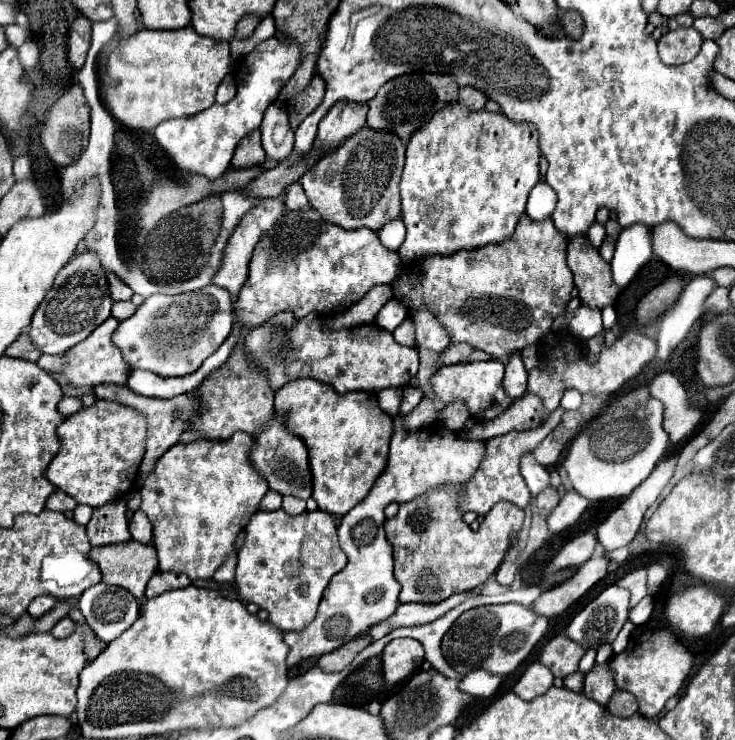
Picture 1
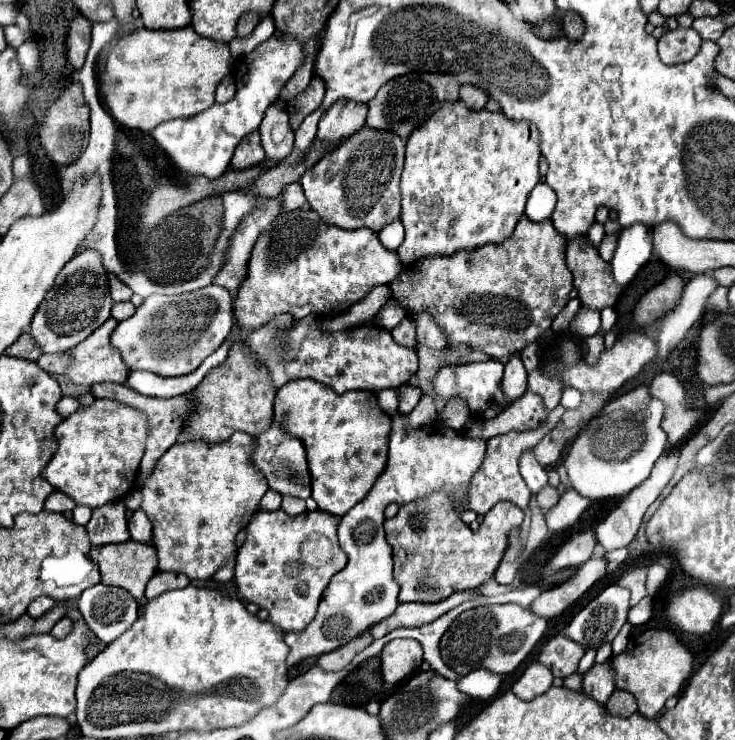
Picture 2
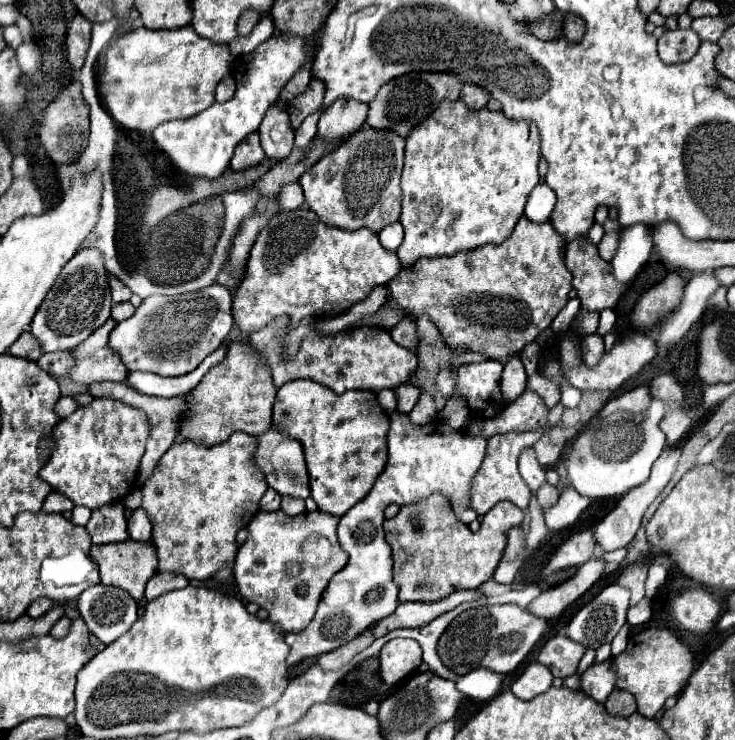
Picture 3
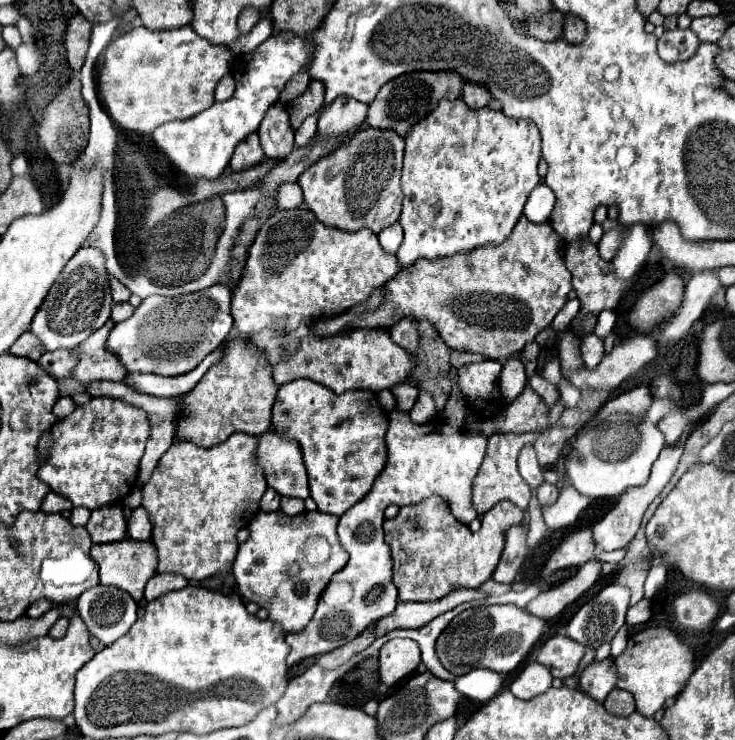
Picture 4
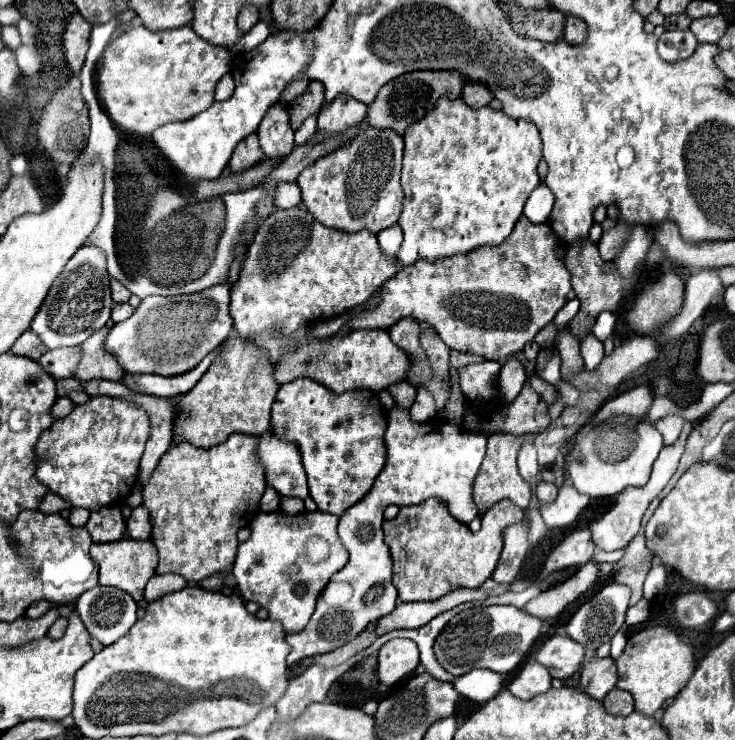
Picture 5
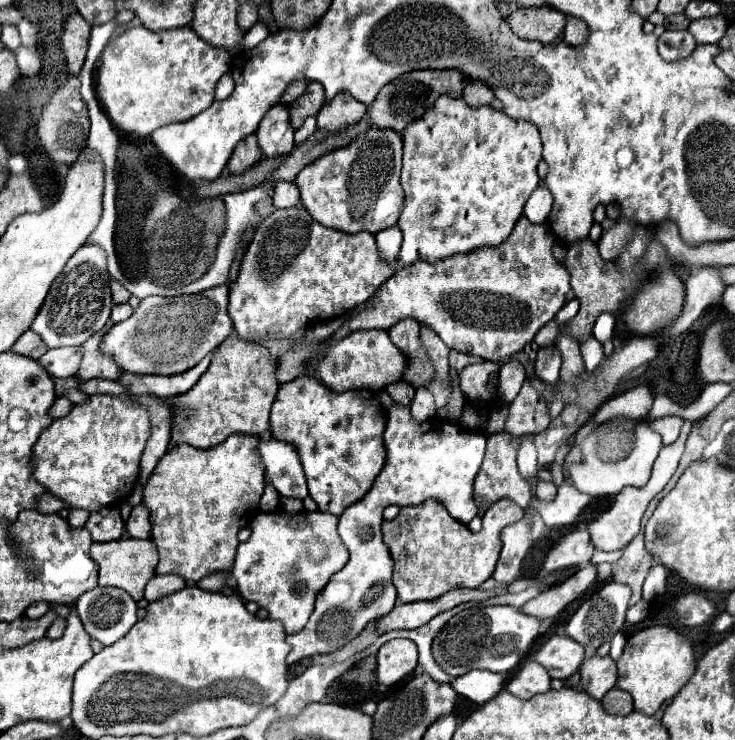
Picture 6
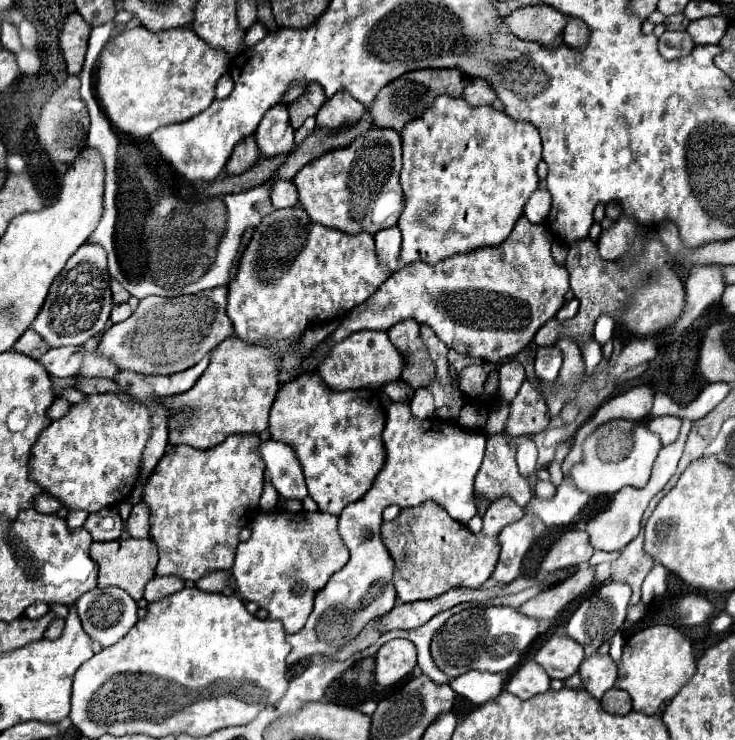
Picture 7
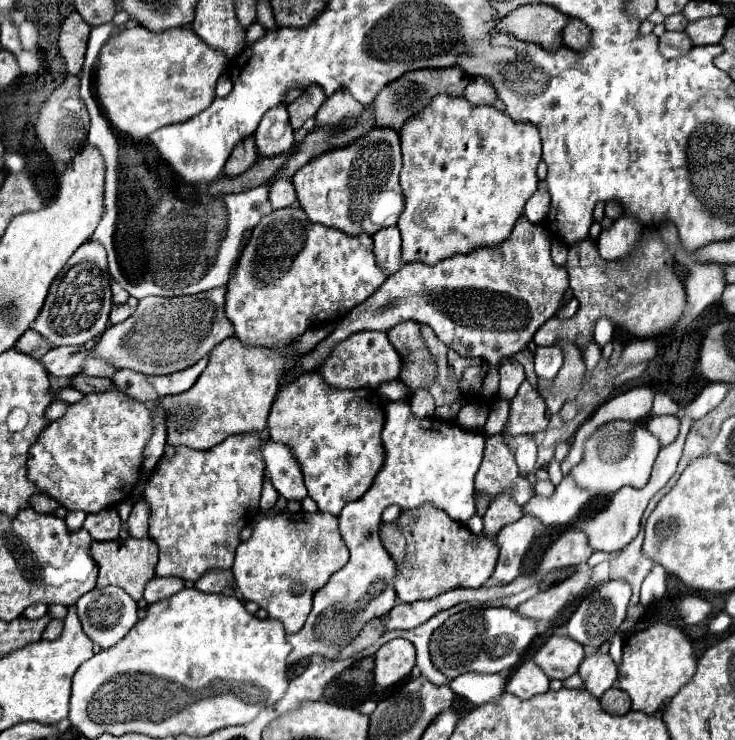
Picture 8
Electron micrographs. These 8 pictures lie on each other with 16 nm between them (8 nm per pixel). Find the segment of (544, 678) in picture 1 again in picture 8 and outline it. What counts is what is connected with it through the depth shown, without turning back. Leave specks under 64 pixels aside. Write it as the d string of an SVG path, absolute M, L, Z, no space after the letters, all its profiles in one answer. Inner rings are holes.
M526 660L524 664L520 664L520 668L512 674L512 678L506 684L506 692L522 700L548 692L548 688L550 688L550 678L544 676L544 670L534 660Z

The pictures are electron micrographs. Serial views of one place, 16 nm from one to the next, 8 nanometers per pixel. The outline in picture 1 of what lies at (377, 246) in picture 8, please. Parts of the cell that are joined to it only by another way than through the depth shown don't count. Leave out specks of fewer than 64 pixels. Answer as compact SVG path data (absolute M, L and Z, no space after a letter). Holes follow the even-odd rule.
M402 218L390 220L388 224L384 224L384 228L378 230L378 240L388 248L388 250L398 250L402 246L406 238L406 228Z

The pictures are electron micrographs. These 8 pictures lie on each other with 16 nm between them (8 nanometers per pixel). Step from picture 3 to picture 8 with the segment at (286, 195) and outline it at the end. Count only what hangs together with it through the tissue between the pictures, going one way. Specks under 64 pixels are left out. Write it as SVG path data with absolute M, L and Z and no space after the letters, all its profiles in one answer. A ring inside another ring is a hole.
M272 180L270 202L272 202L272 208L288 208L298 202L296 188L290 184L290 180Z

